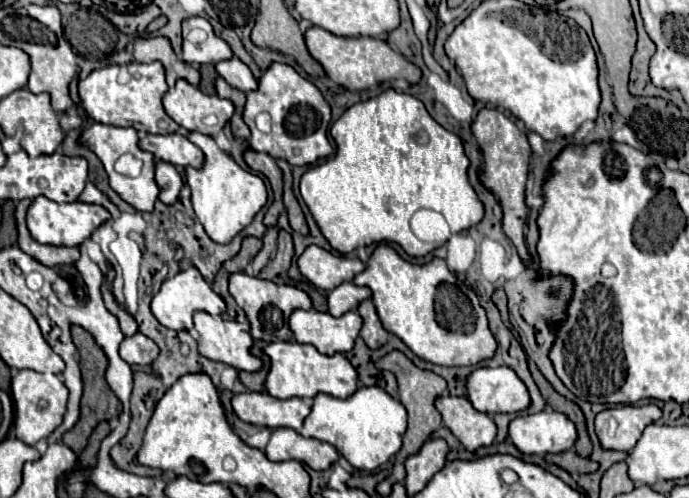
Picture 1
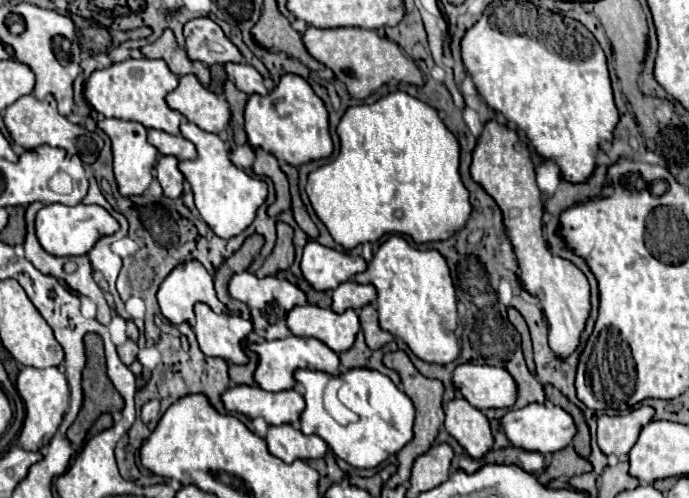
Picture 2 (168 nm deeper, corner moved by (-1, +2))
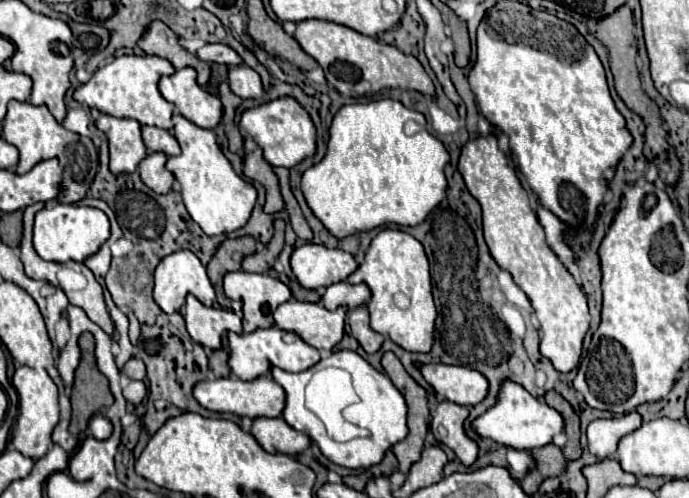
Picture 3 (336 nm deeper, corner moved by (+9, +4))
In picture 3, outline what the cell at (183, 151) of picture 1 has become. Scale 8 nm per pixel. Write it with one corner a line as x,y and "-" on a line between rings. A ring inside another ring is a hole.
142,126
142,140
144,140
146,148
152,152
164,152
166,156
180,154
180,146
168,130
154,128
154,126

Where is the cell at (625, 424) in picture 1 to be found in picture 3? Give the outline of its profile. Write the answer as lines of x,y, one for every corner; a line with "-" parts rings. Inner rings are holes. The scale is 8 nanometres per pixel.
628,412
624,416
608,420
592,420
588,424
588,450
598,458
610,458
622,436
640,428
642,416
638,412

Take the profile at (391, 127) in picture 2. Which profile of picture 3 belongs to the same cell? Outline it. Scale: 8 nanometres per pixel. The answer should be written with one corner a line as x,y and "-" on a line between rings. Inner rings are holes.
382,98
368,104
342,106
332,120
328,152
320,164
302,174
302,194
314,216
336,238
370,232
384,224
418,226
446,198
444,166
448,162
444,144
426,130
426,118
398,100

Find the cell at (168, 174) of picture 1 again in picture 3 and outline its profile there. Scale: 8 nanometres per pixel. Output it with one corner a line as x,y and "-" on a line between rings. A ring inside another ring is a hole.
154,152
154,154
148,154
138,166
142,182
156,194
168,194
174,182
174,176
164,166
166,160
168,160
166,154

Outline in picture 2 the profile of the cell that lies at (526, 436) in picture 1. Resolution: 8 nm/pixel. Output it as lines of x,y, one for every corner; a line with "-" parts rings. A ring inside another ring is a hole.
552,402
550,404
526,404
526,408
510,410
506,416
500,418
500,426
516,448
534,450
542,454
552,454
552,452
566,448
576,434
572,416
566,410
554,406

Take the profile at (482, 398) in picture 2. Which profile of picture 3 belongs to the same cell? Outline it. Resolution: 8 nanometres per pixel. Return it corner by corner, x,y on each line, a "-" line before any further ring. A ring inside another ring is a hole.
428,364
422,366
422,376
446,400
462,406
474,406
488,394
488,380
484,374
466,366

